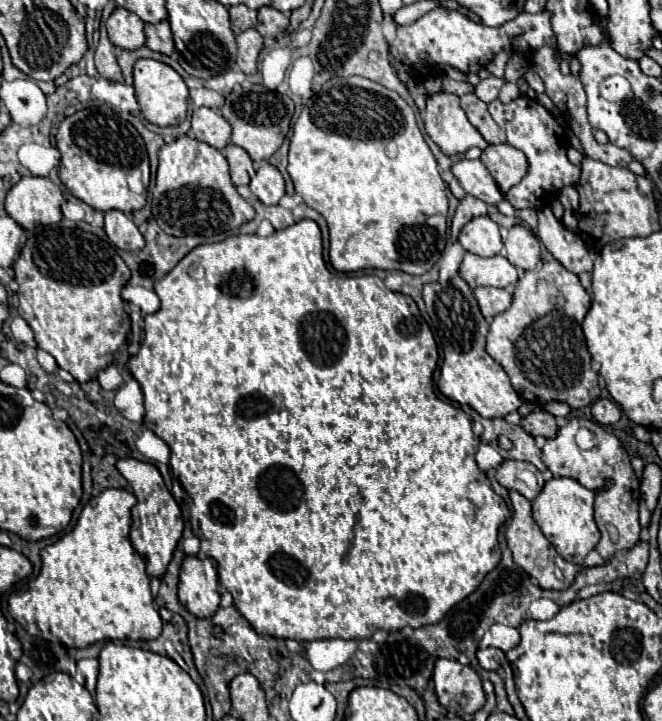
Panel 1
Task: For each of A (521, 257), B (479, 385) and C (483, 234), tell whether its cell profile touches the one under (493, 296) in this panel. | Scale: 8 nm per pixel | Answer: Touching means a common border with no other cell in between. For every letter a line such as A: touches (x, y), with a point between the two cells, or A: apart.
A: apart
B: touches (479, 307)
C: apart

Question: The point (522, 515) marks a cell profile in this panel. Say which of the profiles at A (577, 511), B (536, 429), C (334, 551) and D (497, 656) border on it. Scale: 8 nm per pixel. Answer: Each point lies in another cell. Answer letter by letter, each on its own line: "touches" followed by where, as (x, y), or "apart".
A: touches (548, 539)
B: apart
C: touches (508, 519)
D: apart

